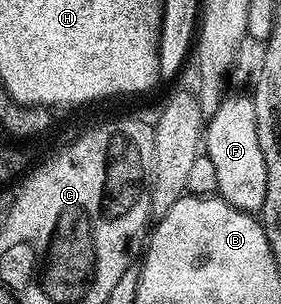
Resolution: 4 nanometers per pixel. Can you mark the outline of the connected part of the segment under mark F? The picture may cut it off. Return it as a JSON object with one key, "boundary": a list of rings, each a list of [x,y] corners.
{"boundary":[[[246,93],[223,96],[217,111],[209,114],[204,125],[204,153],[216,167],[217,196],[245,213],[257,214],[265,197],[265,165],[256,135],[253,99]]]}

